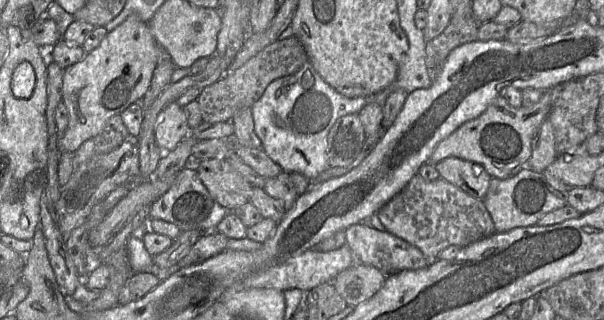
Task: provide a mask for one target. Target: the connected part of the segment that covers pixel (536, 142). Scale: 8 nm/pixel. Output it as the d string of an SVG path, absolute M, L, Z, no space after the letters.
M547 118L534 135L531 148L531 157L526 167L537 172L544 172L557 157L553 127Z

